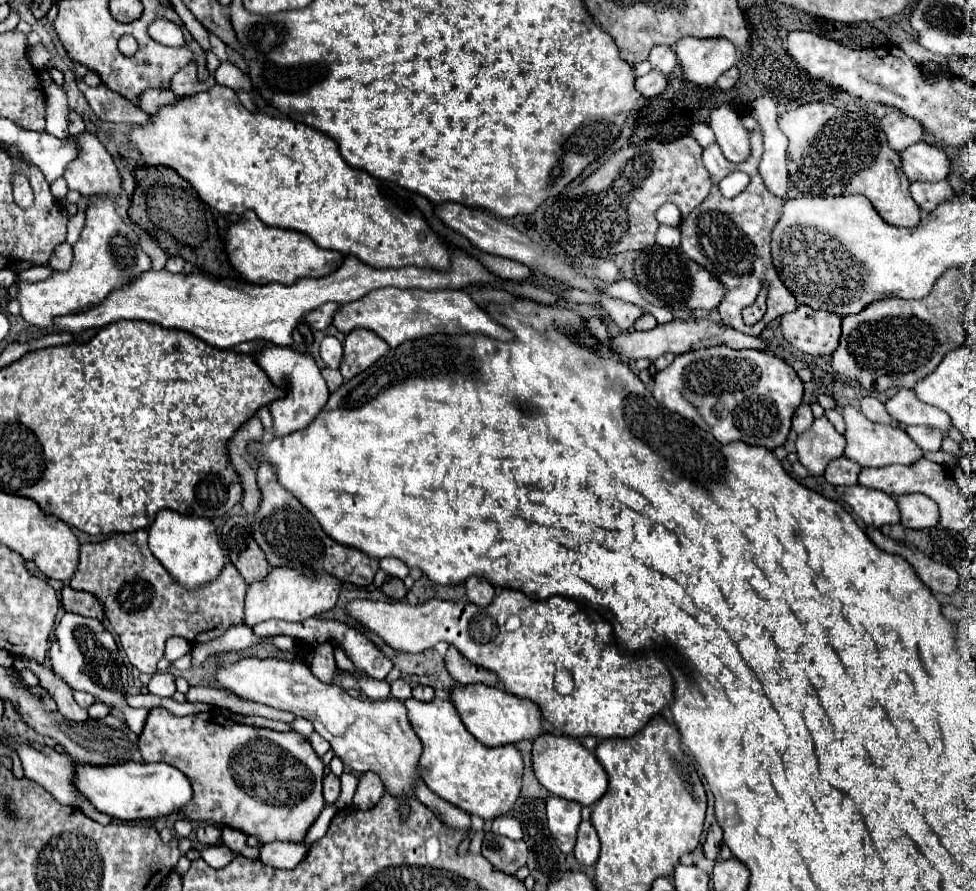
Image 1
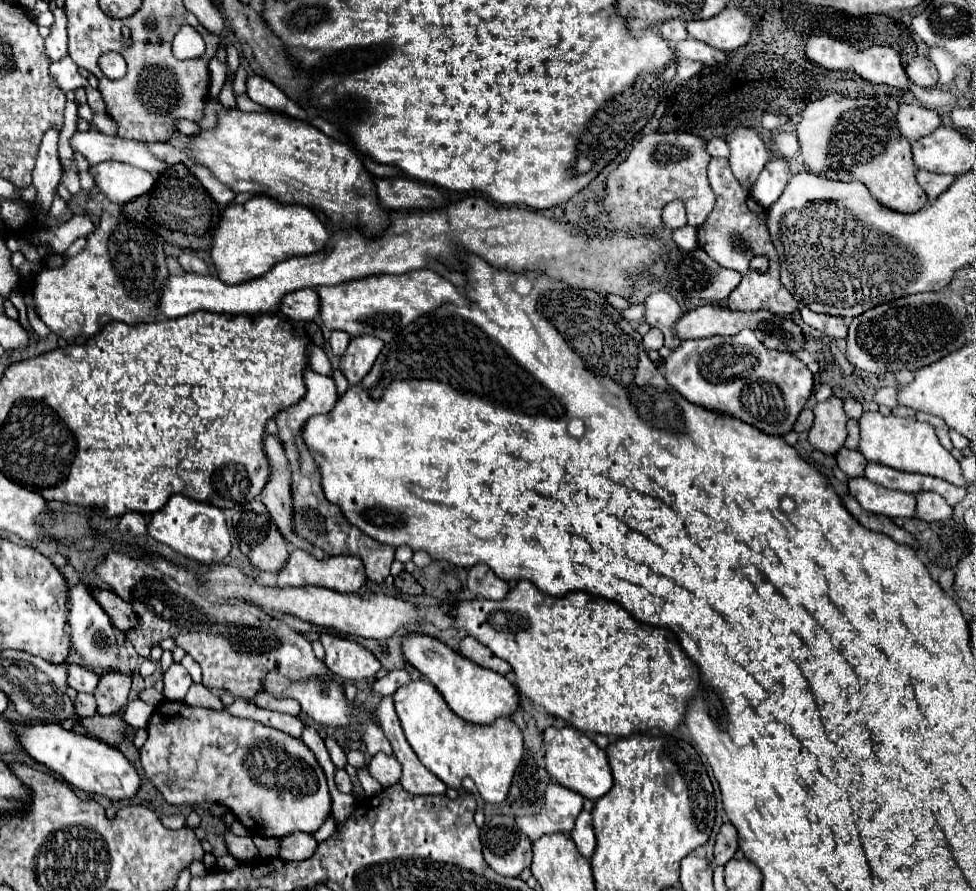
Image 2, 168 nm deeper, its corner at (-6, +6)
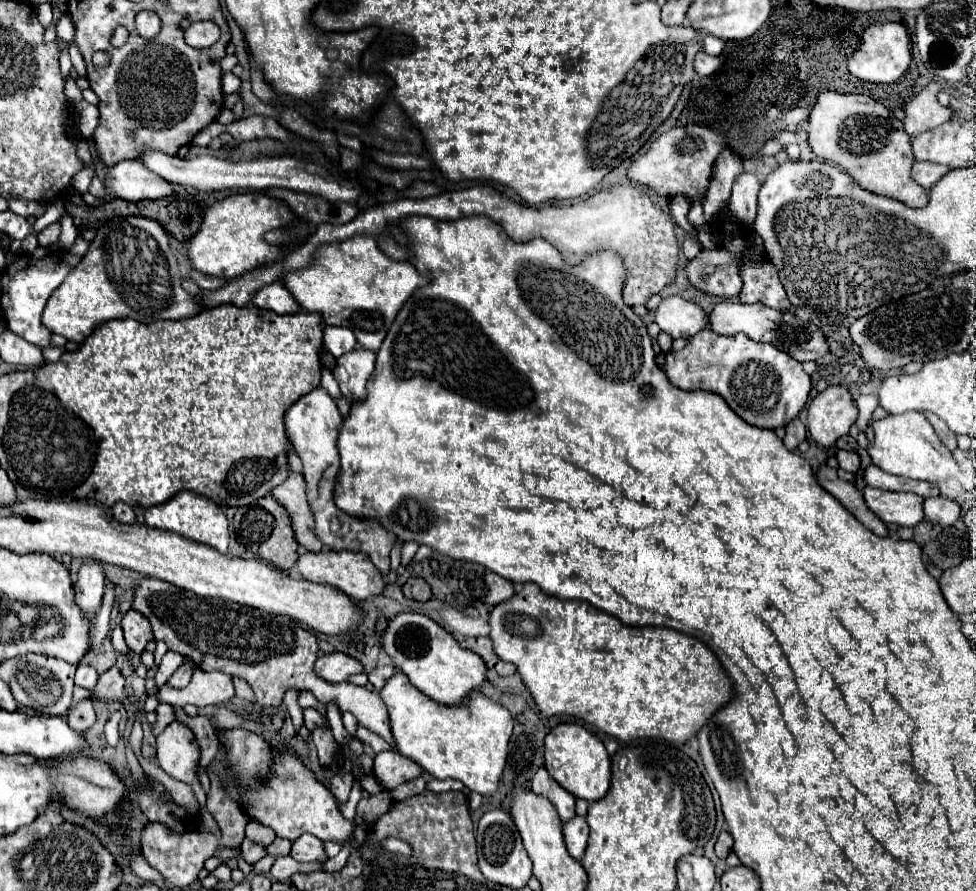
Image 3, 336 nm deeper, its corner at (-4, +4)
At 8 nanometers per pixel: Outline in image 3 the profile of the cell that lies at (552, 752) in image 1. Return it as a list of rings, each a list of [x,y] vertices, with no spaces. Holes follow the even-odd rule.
[[[560,723],[544,739],[544,767],[546,771],[574,797],[586,801],[602,799],[610,789],[610,757],[604,743],[578,723]]]

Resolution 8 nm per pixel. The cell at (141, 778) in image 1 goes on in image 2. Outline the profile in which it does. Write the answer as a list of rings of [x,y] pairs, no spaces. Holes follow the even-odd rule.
[[[40,723],[40,725],[22,727],[20,741],[22,741],[24,751],[32,759],[46,765],[50,771],[62,775],[72,787],[82,789],[86,793],[104,795],[110,801],[124,801],[124,799],[136,797],[142,787],[136,767],[118,749],[98,739],[90,739],[84,735],[76,735],[72,731],[66,731],[56,723],[48,723],[48,725]]]

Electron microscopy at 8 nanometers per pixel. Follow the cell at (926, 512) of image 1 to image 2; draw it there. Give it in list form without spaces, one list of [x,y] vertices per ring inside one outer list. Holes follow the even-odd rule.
[[[920,491],[916,495],[916,517],[922,521],[942,521],[952,515],[952,507],[944,501],[942,495]]]

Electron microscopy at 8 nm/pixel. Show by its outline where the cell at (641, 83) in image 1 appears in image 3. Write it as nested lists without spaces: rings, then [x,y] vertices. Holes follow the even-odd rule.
[[[698,53],[696,55],[696,61],[694,61],[694,69],[696,69],[696,73],[700,73],[700,75],[712,75],[718,67],[720,67],[720,63],[722,63],[722,57],[720,55],[708,55],[708,53]]]

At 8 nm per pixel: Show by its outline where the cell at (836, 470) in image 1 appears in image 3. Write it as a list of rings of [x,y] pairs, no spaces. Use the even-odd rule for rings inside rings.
[[[838,451],[836,459],[838,459],[838,463],[844,471],[856,473],[860,469],[860,457],[858,457],[856,451]]]

